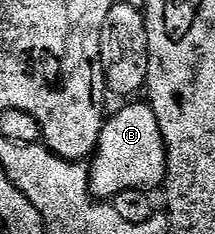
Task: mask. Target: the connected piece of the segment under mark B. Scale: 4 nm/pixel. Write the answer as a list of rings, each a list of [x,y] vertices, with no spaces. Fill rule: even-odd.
[[[130,101],[127,107],[122,107],[114,116],[107,118],[102,124],[102,132],[98,138],[98,148],[95,149],[92,156],[92,164],[94,163],[94,171],[92,167],[92,191],[99,200],[110,201],[116,193],[124,193],[128,189],[136,189],[137,191],[144,191],[147,189],[155,189],[154,187],[161,188],[166,178],[166,143],[162,140],[160,133],[160,125],[156,121],[156,113],[150,108],[149,102],[142,101],[142,103],[134,103],[138,101]]]

